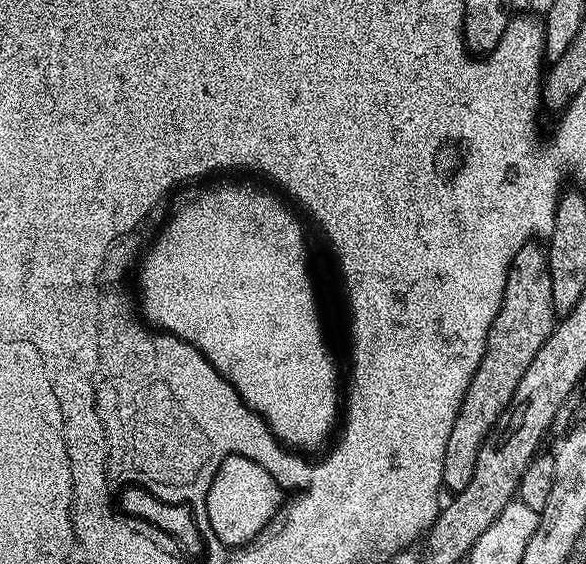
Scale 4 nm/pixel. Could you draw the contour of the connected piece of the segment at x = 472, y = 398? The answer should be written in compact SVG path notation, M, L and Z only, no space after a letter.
M528 243L511 261L503 302L497 311L497 319L493 319L493 327L489 327L485 355L469 383L469 391L465 391L453 431L449 431L449 443L445 443L444 486L461 487L473 479L473 467L477 467L477 451L481 451L481 443L485 443L509 399L513 399L513 391L517 391L521 375L525 375L529 363L533 363L533 355L541 351L556 324L546 248L539 243Z

